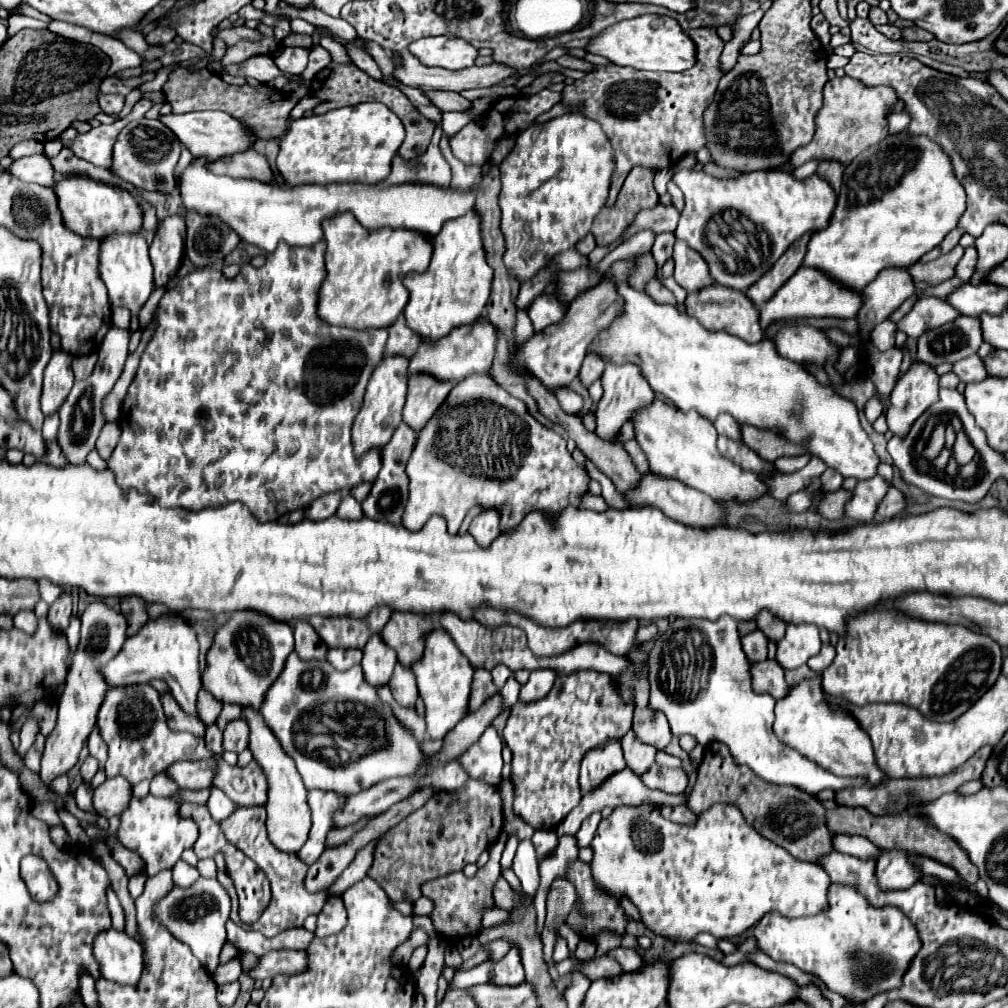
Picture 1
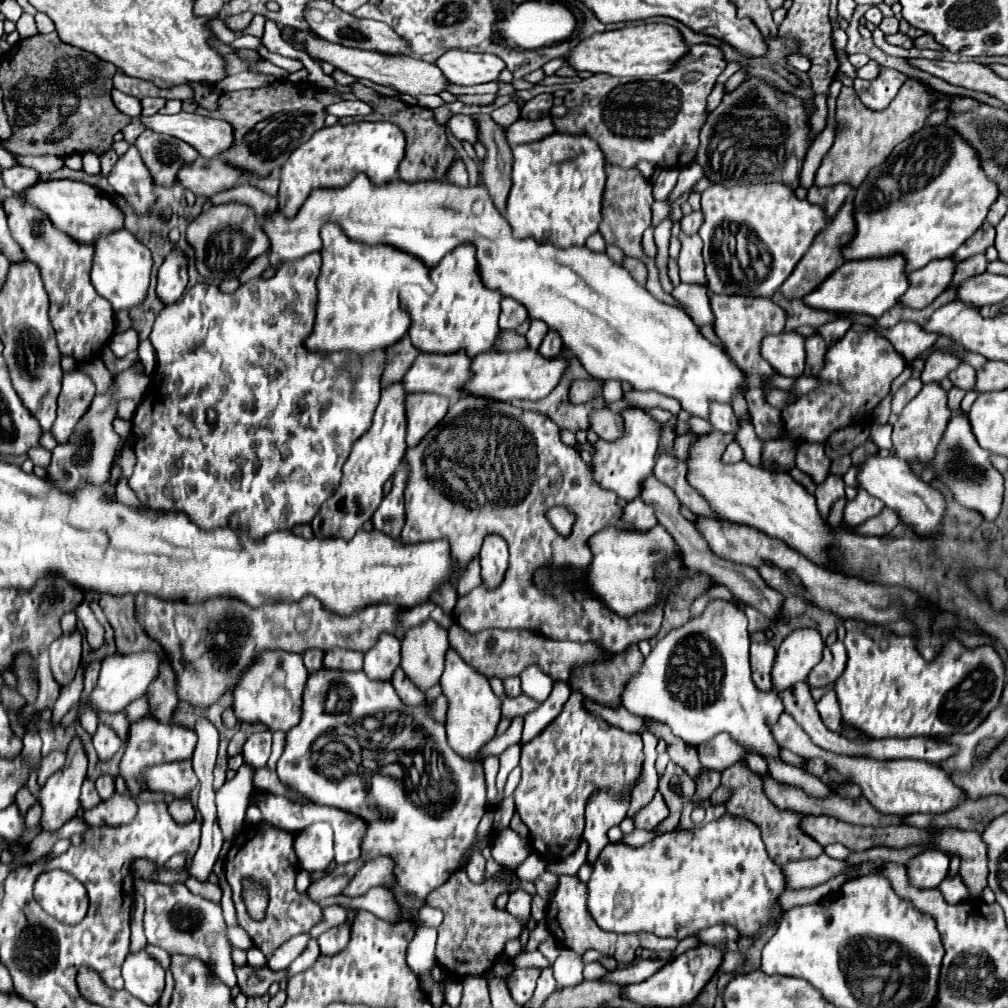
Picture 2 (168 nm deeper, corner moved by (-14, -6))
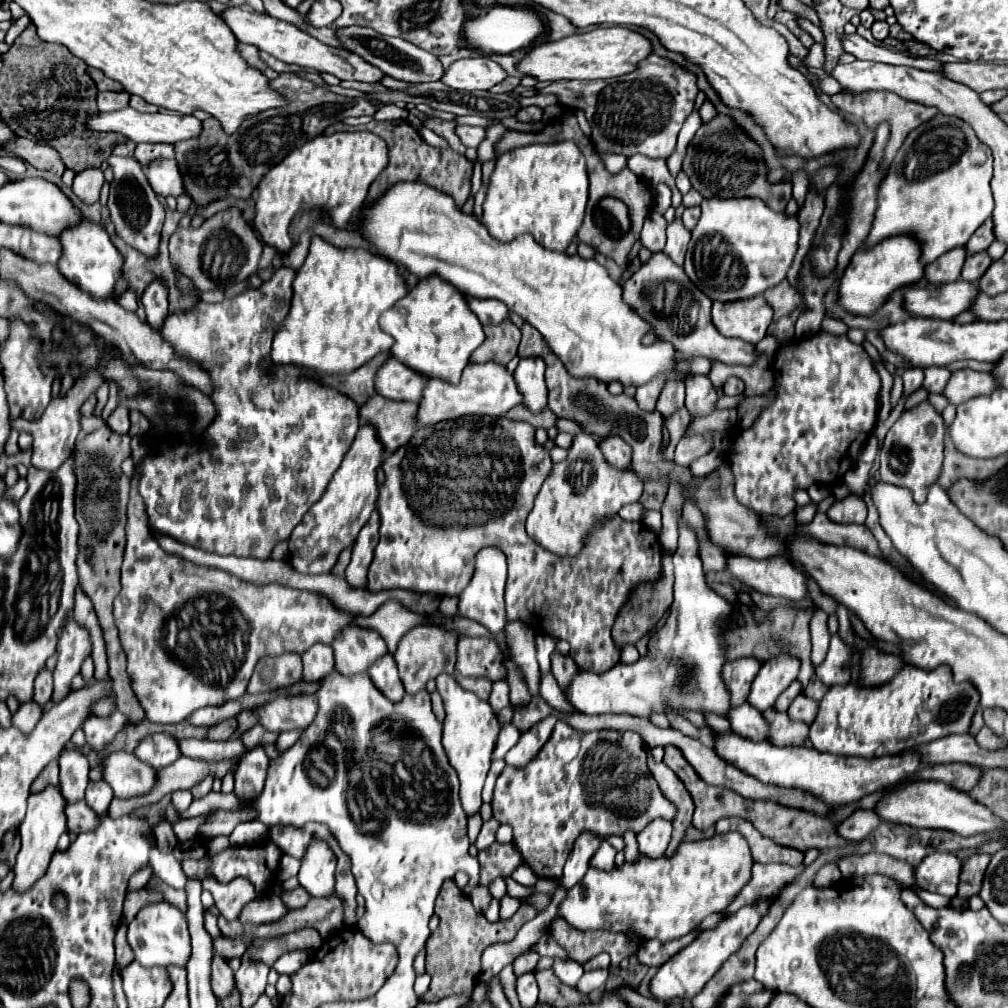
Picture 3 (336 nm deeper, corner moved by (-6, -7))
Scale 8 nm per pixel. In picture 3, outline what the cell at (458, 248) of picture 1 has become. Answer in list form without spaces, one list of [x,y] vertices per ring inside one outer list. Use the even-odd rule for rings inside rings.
[[[436,274],[422,278],[408,296],[400,298],[388,312],[382,312],[380,326],[396,342],[392,356],[428,378],[458,382],[470,354],[484,342],[484,328],[468,306],[464,294]]]

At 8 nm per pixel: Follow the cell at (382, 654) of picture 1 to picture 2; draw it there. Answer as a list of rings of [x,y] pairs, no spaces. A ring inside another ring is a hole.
[[[380,633],[378,643],[364,653],[362,671],[370,679],[390,681],[398,665],[400,665],[400,639],[396,639],[392,633]]]

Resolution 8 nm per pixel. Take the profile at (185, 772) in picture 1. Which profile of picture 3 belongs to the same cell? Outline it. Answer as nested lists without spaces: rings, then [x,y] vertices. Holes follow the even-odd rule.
[[[112,752],[102,764],[104,764],[104,780],[112,786],[116,798],[140,798],[148,794],[158,782],[158,772],[128,752]]]

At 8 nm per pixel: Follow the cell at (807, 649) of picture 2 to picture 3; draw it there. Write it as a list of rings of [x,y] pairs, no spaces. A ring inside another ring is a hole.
[[[780,652],[778,656],[766,660],[754,678],[754,686],[750,690],[748,702],[760,712],[774,706],[776,698],[796,680],[800,672],[800,660],[788,652]]]

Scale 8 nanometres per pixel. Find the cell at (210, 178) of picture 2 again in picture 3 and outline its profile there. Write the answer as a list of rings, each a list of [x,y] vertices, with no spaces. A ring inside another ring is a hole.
[[[164,158],[154,160],[148,166],[146,176],[148,176],[148,182],[150,182],[152,190],[156,194],[162,194],[164,198],[166,196],[178,198],[178,196],[186,194],[182,172],[178,170],[178,162],[176,160],[164,160]]]

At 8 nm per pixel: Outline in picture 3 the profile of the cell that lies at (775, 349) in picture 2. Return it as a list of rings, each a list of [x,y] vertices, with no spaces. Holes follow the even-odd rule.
[[[656,252],[646,264],[642,264],[630,280],[624,284],[624,298],[654,326],[654,334],[648,334],[642,342],[654,342],[654,338],[666,338],[668,342],[674,342],[674,348],[678,350],[678,358],[692,360],[698,356],[706,358],[718,358],[726,364],[742,364],[750,366],[760,356],[754,350],[754,344],[744,342],[740,338],[726,338],[722,336],[712,320],[710,320],[710,306],[712,300],[696,288],[696,284],[686,276],[686,272],[676,266],[670,258],[666,258],[664,252]]]

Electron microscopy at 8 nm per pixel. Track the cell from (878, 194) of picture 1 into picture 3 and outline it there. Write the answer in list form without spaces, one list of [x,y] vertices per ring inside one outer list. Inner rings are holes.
[[[936,114],[930,122],[914,128],[902,148],[898,150],[894,164],[878,186],[878,208],[874,214],[872,230],[862,246],[874,246],[886,238],[910,234],[920,244],[920,262],[928,264],[942,256],[946,250],[964,246],[970,236],[984,224],[994,210],[994,196],[990,190],[992,180],[992,150],[982,144],[974,130],[960,118],[948,118]]]

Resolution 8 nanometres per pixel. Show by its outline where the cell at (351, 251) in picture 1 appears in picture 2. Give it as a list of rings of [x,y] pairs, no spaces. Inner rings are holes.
[[[326,223],[320,229],[320,237],[324,243],[320,249],[322,267],[316,281],[316,321],[310,337],[304,341],[308,351],[346,351],[366,355],[400,341],[406,335],[410,321],[400,309],[398,291],[408,283],[432,285],[426,265],[390,245],[354,243],[334,223]]]

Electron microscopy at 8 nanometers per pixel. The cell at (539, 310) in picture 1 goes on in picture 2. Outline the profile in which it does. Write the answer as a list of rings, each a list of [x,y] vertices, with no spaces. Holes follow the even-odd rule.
[[[548,331],[548,335],[544,337],[538,353],[540,353],[542,357],[546,357],[546,359],[554,359],[554,357],[560,353],[560,349],[562,349],[562,341],[560,341],[558,333]]]

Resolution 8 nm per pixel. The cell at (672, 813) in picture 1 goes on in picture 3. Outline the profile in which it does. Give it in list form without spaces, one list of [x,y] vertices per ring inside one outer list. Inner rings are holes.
[[[602,842],[594,860],[592,860],[592,866],[598,866],[598,868],[608,868],[608,866],[614,866],[614,858],[616,858],[616,848],[610,846],[608,842]]]

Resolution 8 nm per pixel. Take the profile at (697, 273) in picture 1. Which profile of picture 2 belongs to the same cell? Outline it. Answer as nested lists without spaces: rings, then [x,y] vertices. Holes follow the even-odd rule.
[[[680,233],[678,239],[682,245],[678,255],[682,283],[706,285],[706,273],[702,261],[702,239],[698,235],[684,235],[684,233]]]

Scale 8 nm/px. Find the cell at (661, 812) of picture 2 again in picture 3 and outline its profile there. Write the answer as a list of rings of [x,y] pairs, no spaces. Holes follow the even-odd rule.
[[[654,818],[652,822],[648,822],[648,826],[644,830],[640,830],[636,834],[638,844],[640,844],[640,852],[650,858],[664,856],[666,846],[670,842],[670,834],[672,834],[672,824],[668,820]]]

